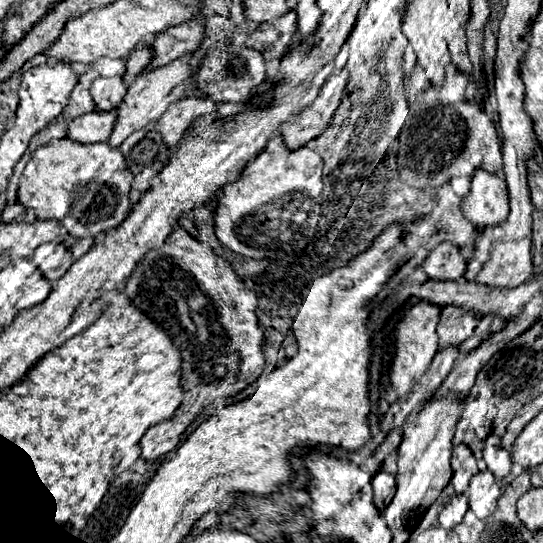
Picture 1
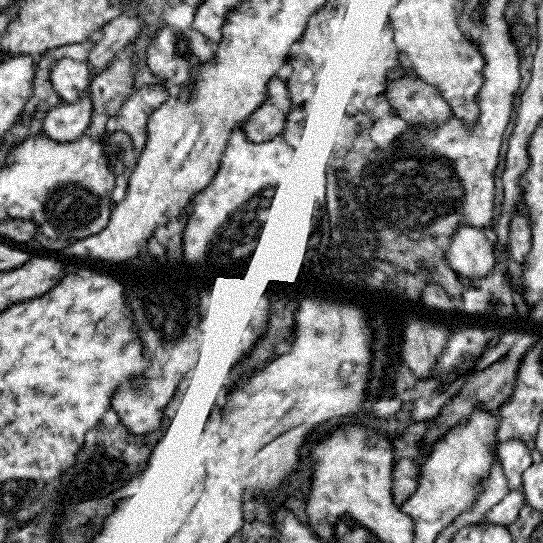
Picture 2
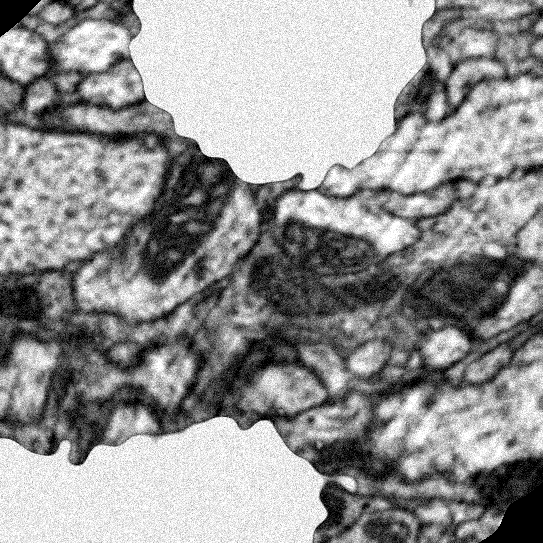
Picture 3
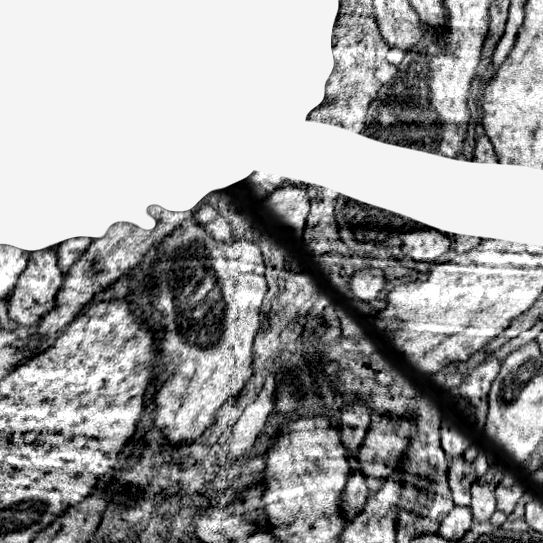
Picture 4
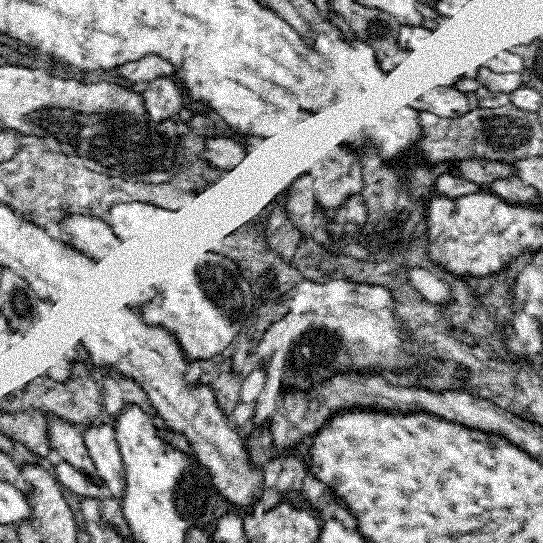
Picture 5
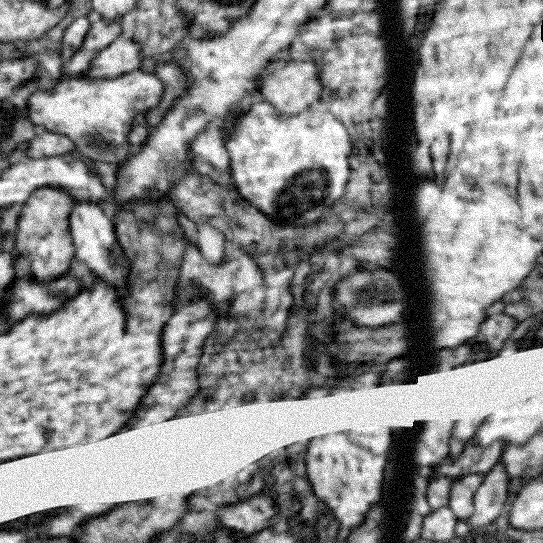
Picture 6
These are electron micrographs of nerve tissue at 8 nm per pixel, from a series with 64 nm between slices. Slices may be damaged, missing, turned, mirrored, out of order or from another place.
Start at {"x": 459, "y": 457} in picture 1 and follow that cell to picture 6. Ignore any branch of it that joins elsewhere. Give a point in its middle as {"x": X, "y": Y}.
{"x": 438, "y": 491}

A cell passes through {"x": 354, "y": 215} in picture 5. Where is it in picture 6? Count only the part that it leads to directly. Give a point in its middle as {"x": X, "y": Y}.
{"x": 370, "y": 300}

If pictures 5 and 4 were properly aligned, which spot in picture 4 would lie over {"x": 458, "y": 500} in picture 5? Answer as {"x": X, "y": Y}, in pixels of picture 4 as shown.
{"x": 49, "y": 421}

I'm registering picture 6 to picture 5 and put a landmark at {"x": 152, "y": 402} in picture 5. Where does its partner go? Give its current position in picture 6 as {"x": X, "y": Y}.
{"x": 173, "y": 107}

